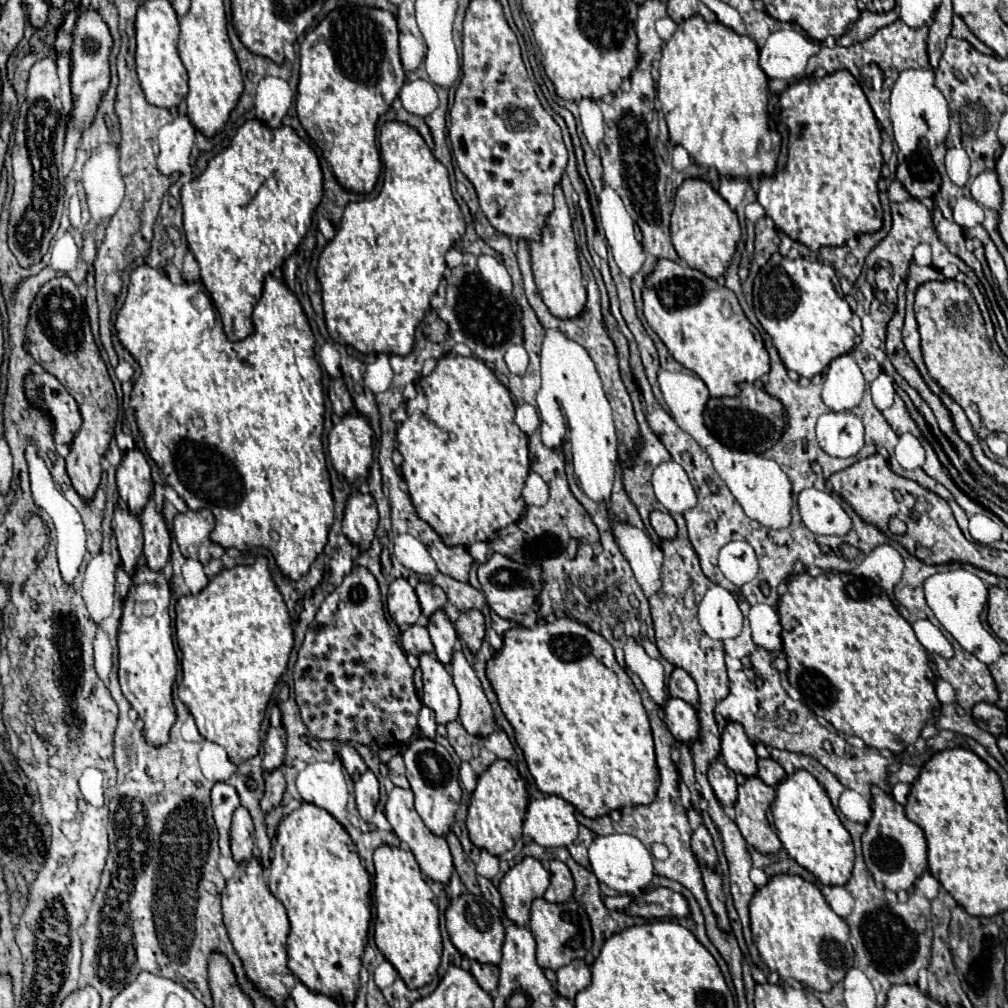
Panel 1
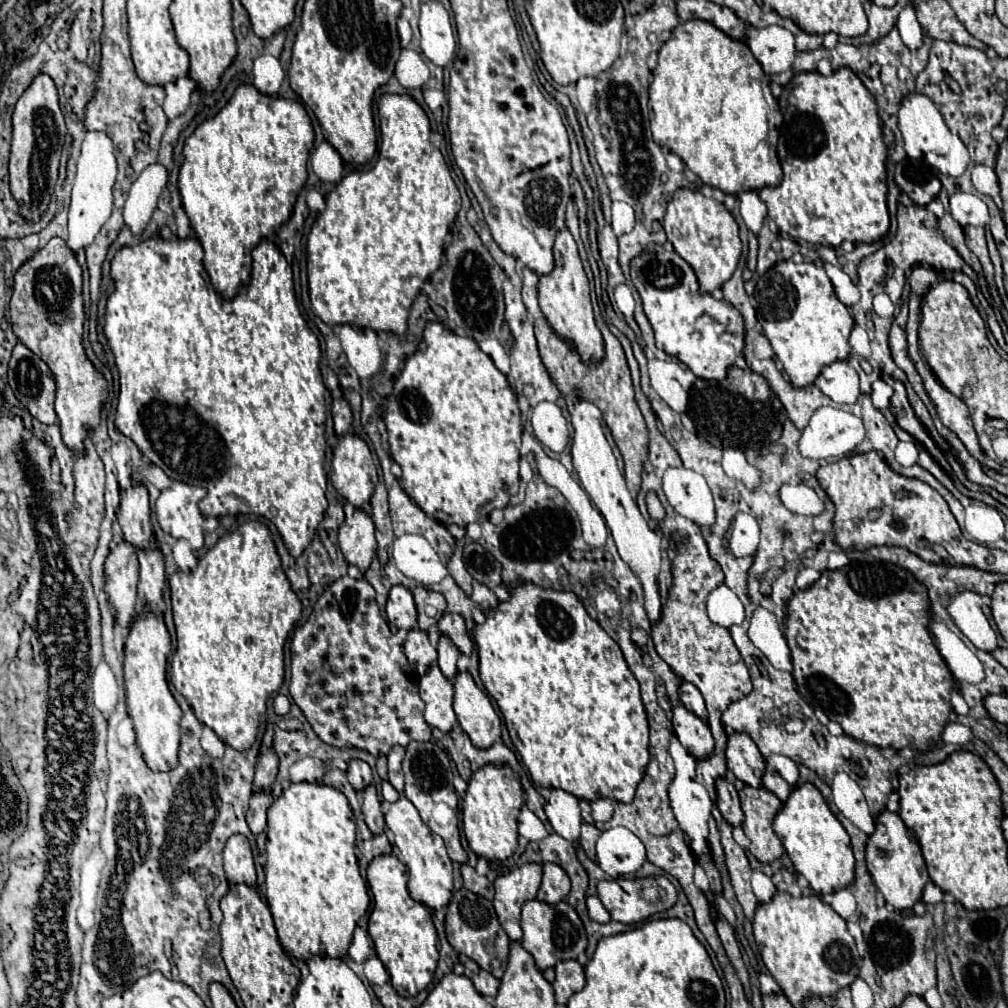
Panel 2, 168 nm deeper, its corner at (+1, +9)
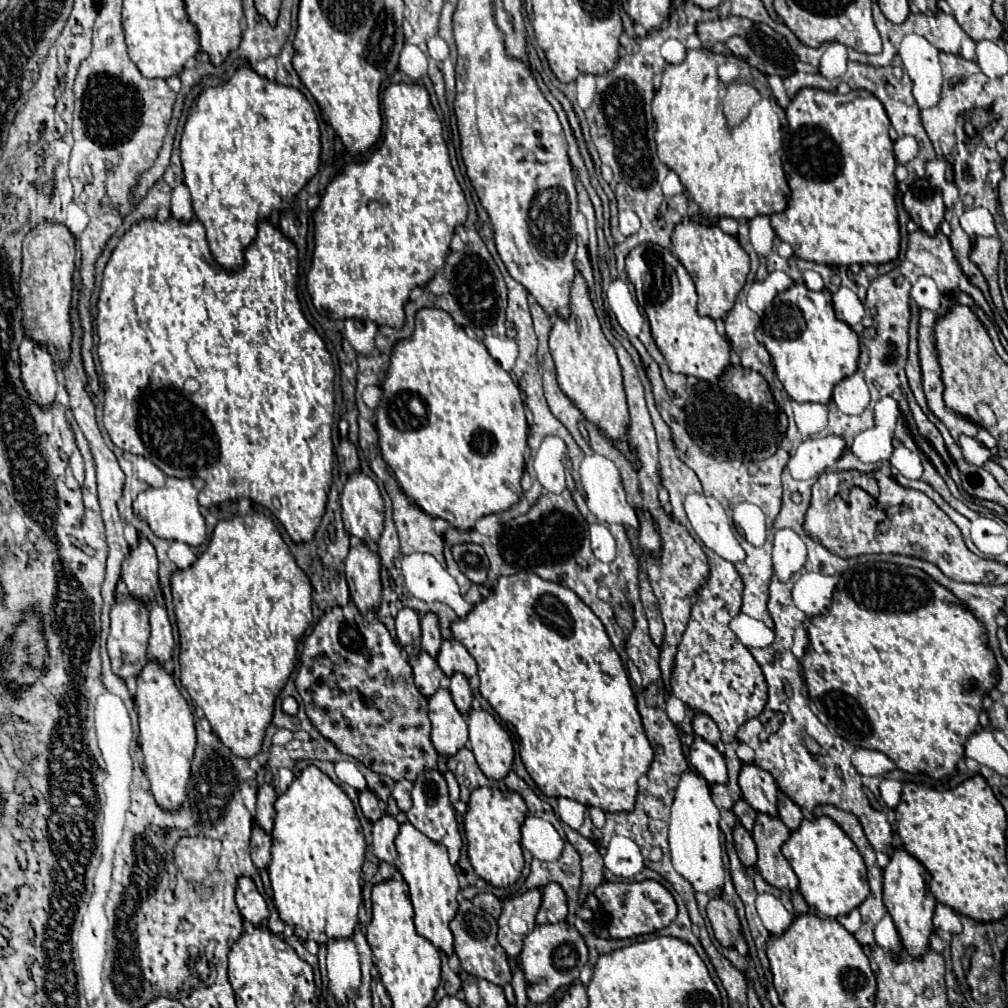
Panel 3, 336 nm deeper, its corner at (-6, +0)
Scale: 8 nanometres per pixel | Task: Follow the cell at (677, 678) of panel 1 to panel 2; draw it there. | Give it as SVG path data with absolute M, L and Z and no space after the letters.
M681 681L681 685L679 685L679 699L681 699L681 703L683 703L689 711L693 711L697 717L701 717L703 721L707 719L703 695L701 695L701 691L697 691L697 687L693 687L693 683Z

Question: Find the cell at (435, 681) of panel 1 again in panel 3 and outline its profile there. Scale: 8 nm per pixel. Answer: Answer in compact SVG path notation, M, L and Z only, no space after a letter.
M438 690L430 700L430 740L438 754L454 756L468 742L466 716L458 712L448 690Z

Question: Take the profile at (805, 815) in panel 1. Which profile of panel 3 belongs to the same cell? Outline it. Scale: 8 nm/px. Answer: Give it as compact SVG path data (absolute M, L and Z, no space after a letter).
M826 816L816 818L814 822L804 820L802 826L792 832L790 840L782 846L782 854L794 868L800 880L798 890L808 906L826 918L846 916L870 894L866 866L858 848L852 844L852 840L848 840L842 828Z

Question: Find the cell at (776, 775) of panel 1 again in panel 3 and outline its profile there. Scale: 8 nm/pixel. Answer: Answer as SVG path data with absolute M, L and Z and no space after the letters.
M778 794L778 816L780 820L794 832L800 822L802 822L802 810L786 796L786 794Z

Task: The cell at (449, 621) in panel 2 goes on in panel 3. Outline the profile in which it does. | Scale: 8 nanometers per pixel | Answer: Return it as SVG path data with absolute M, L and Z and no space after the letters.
M444 640L440 654L436 658L440 670L450 678L452 674L460 672L466 678L472 678L476 674L476 660L470 656L470 652L456 640Z

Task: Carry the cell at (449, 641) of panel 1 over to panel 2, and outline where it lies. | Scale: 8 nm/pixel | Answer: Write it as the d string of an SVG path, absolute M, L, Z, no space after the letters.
M439 637L439 643L437 643L437 653L439 653L439 667L443 671L443 675L447 679L453 679L455 673L457 673L457 657L459 657L459 651L457 647L453 647L453 641L451 639L445 639L445 637Z

